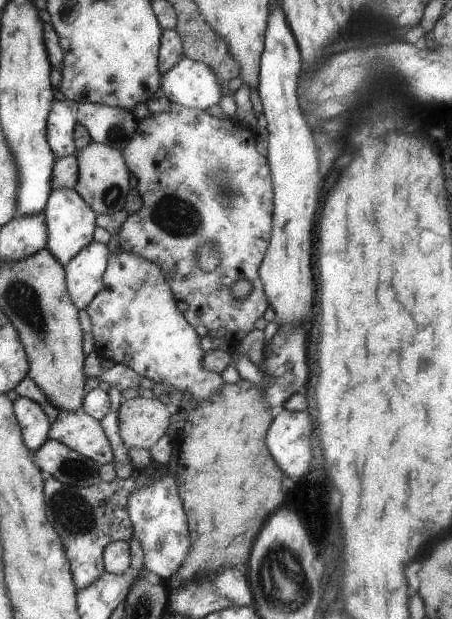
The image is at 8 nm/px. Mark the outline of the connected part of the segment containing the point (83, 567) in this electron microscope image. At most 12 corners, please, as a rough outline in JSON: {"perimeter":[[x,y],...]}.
{"perimeter":[[162,466],[90,487],[43,479],[44,509],[75,588],[127,541],[128,494]]}

